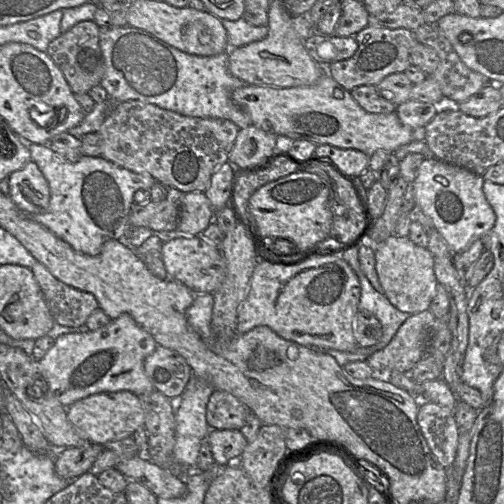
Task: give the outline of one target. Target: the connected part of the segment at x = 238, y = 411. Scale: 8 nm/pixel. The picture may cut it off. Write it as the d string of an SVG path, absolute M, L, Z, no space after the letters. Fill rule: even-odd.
M214 389L206 407L206 421L210 429L237 429L244 425L250 410L232 394Z

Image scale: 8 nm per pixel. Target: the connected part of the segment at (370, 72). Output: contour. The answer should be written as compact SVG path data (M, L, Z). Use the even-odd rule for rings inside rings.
M367 26L355 35L355 39L358 49L354 55L328 66L328 73L349 92L362 85L376 86L388 75L404 72L411 66L410 51L418 43L408 29L389 29L379 26Z

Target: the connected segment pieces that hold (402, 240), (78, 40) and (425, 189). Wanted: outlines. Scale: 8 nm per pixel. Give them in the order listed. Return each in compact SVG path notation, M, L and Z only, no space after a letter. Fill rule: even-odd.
M394 234L377 246L375 259L384 295L394 307L410 315L429 309L436 295L438 281L434 274L434 257L427 248L417 246L408 236Z
M93 20L82 21L61 33L47 47L47 55L63 73L74 94L88 93L100 84L104 76L105 63L99 46L99 30L100 27Z
M435 157L426 158L417 169L414 181L415 204L432 220L452 253L465 249L494 227L496 216L483 192L483 182L479 174Z

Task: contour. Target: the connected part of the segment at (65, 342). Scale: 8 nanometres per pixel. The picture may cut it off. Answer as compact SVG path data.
M128 314L95 331L68 333L54 340L38 366L55 398L65 407L102 392L130 391L146 395L154 390L144 371L144 360L158 346L153 336Z

